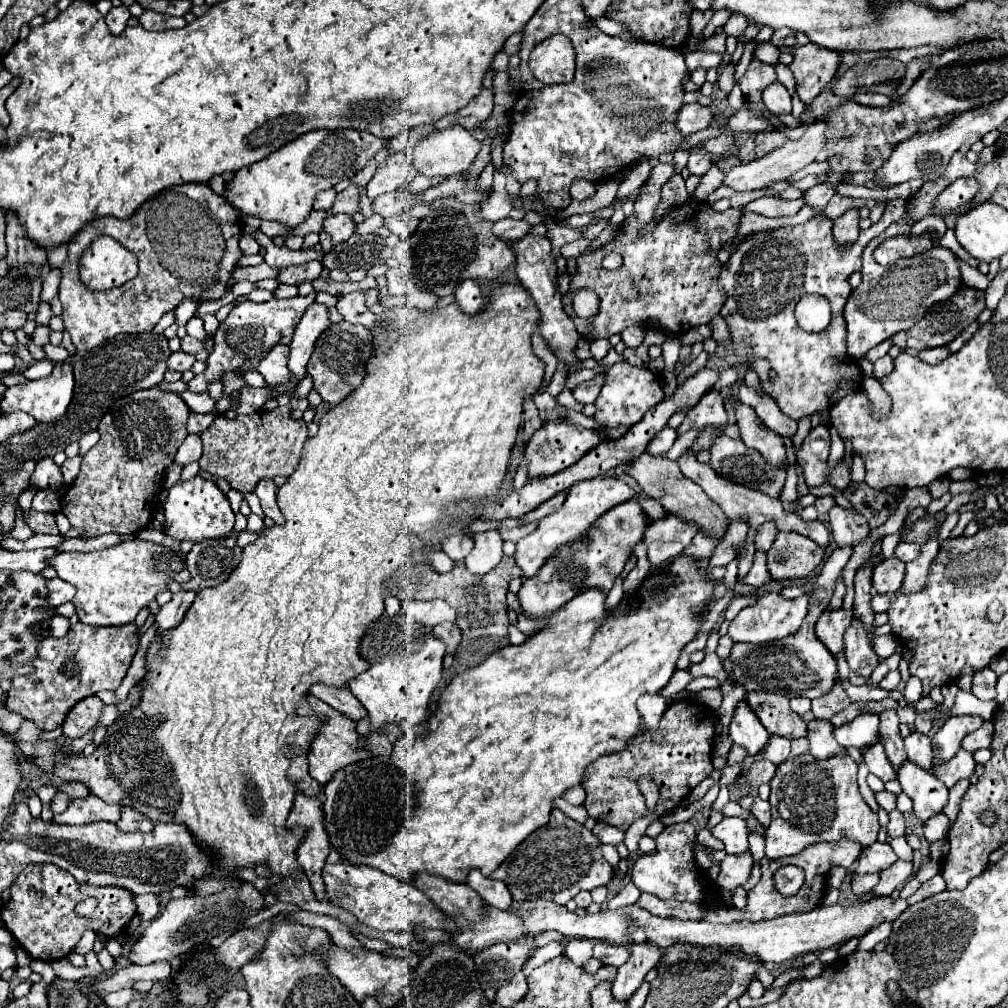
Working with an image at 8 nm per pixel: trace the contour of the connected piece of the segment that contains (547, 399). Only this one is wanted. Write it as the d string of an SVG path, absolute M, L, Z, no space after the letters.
M545 390L545 392L537 392L537 394L533 396L533 400L535 400L537 408L539 408L539 416L541 416L541 418L553 414L555 408L557 408L557 400L555 400L547 390Z

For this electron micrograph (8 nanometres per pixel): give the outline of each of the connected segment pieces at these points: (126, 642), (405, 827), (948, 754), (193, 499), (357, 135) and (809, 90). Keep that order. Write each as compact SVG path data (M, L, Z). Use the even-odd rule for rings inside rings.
M77 622L71 626L65 638L45 638L35 658L35 672L29 676L13 678L13 686L7 694L5 706L23 714L27 720L43 730L57 730L65 720L65 714L81 702L81 698L93 696L101 690L117 690L123 682L133 654L139 648L139 636L135 624L125 626L89 626Z
M679 554L677 558L669 560L669 566L663 570L655 568L655 572L649 572L649 576L643 580L643 584L637 588L637 598L641 600L639 608L627 608L625 612L611 612L601 620L601 608L605 602L605 592L597 588L589 588L581 592L573 602L565 604L553 618L547 622L547 626L525 640L519 646L505 646L493 656L489 656L483 664L465 670L463 674L455 676L451 684L443 690L439 698L439 708L431 716L429 726L423 736L415 736L413 732L405 732L401 742L395 744L393 754L385 758L371 758L363 762L355 762L339 770L333 780L325 786L325 828L333 842L333 846L347 858L351 864L365 864L383 870L389 876L399 878L405 884L411 884L415 872L425 870L435 876L443 876L453 882L465 882L465 876L471 868L479 868L485 876L489 876L531 832L545 826L549 820L549 814L553 810L553 800L561 798L569 788L579 786L583 782L583 772L589 762L597 760L599 756L613 754L625 750L631 738L641 730L641 716L637 710L637 700L641 694L659 694L669 678L675 672L675 662L681 654L681 650L697 638L701 624L707 616L705 608L711 604L715 582L707 578L709 574L699 568L699 558Z
M955 716L949 718L945 722L945 726L933 736L933 746L937 746L935 750L935 760L933 760L933 768L941 766L943 762L951 760L955 756L955 752L961 746L961 740L983 726L983 718L979 716Z
M193 476L191 480L179 480L167 490L167 498L163 502L165 512L165 528L163 532L175 540L217 540L225 538L233 530L235 514L229 508L227 496L219 490L219 486L207 478Z
M353 128L311 130L269 154L265 160L239 170L235 180L227 184L225 198L243 214L277 220L285 226L299 226L311 214L319 192L333 188L347 174L355 176L379 150L385 148L385 142L389 140Z
M807 44L793 52L793 62L789 70L795 76L795 94L809 104L819 92L827 88L839 64L839 52L821 48L817 44Z

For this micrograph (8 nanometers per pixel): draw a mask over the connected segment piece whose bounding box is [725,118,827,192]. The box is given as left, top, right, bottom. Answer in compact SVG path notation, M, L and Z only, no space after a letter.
M821 118L821 120L813 122L813 124L809 124L809 128L807 128L807 132L805 132L805 136L801 140L797 140L797 142L789 140L781 148L777 148L775 152L771 152L771 154L767 154L763 158L757 158L757 160L749 162L749 164L733 166L727 172L727 176L725 176L725 186L729 186L735 192L745 192L745 190L759 190L759 188L767 186L773 180L785 180L785 178L789 178L793 172L797 172L797 170L805 168L807 164L815 162L817 154L823 150L825 140L827 140L825 138L825 130L827 130L827 120Z

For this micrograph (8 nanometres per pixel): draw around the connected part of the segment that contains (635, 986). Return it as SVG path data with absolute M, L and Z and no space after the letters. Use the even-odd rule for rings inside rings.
M639 928L631 930L631 942L627 944L631 956L629 960L619 968L617 978L613 982L613 998L617 1002L627 1002L643 984L645 974L655 968L663 956L663 952L659 948L655 948L653 944L645 942L645 934Z

